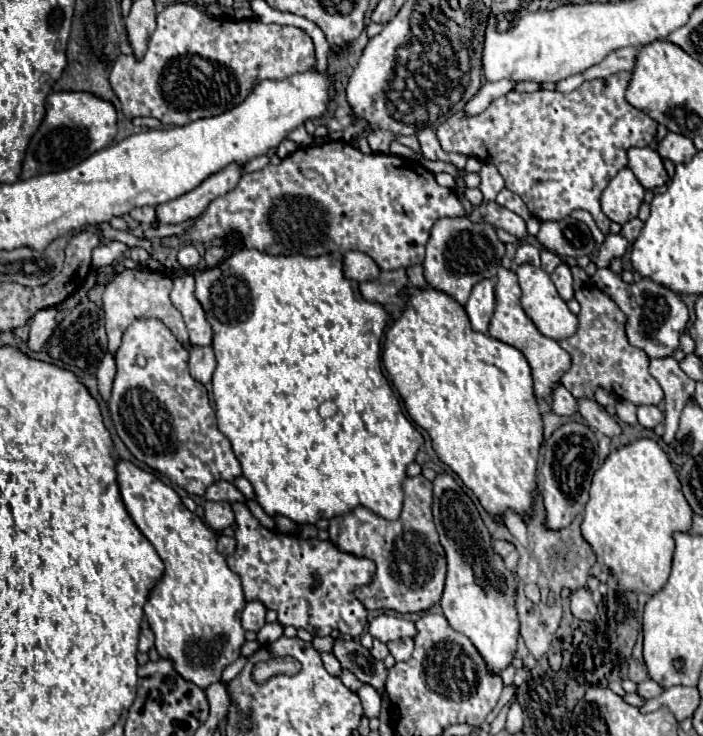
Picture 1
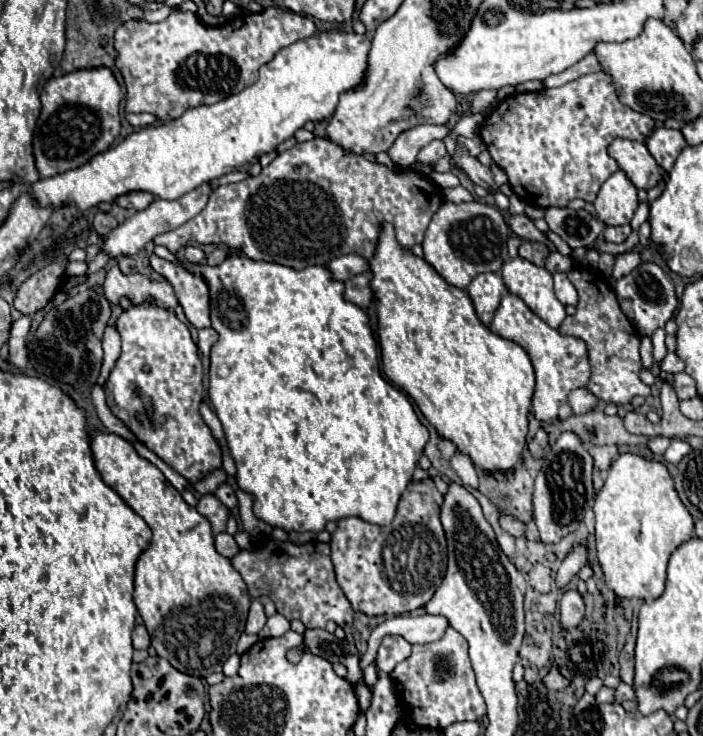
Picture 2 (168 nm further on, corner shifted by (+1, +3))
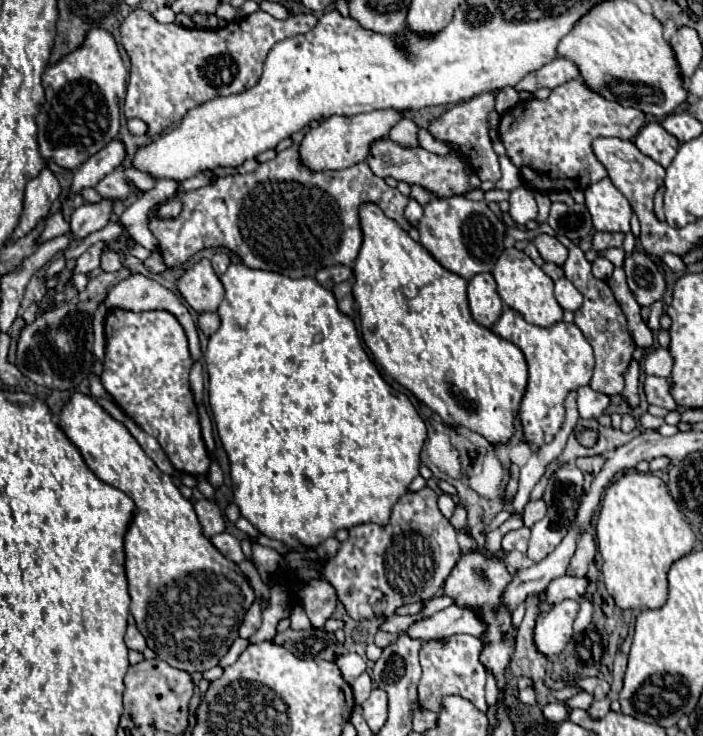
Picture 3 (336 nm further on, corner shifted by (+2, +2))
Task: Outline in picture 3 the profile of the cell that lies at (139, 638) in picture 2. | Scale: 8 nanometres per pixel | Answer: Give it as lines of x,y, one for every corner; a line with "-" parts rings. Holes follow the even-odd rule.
130,620
130,624
128,624
128,632
126,632
126,646
130,648
130,650
138,650
138,652
142,652
144,648
146,648
146,640
144,640
144,636
138,632
138,628
136,628
136,624

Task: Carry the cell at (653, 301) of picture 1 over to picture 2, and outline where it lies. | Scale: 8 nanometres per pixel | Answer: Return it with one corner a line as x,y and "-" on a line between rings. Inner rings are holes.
639,263
629,275
621,277
619,281
611,281
611,287
617,295
623,313
629,317
639,335
651,335
657,327
665,327
665,323
675,315
675,287
669,275
657,263

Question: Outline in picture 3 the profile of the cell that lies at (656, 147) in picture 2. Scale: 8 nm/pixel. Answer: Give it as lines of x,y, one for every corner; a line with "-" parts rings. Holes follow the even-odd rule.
650,122
646,124
638,136
634,138
634,144
638,146
638,150
646,156
650,156
654,162
658,162
660,166
668,168
672,158
676,156
678,150
678,140
668,134
658,122

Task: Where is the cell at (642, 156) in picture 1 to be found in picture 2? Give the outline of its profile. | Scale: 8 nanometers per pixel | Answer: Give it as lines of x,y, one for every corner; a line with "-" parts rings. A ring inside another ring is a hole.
615,139
609,145
609,155
617,161
619,169
627,175
627,179
637,187
637,189
651,189
655,187
663,171
647,151
647,147
639,141
629,141
629,139

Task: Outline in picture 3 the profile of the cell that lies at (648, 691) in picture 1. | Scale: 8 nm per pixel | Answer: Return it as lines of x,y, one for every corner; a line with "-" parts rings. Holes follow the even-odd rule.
606,696
602,700
596,700
590,708
588,708
588,714
596,716
596,718
604,718
608,712
610,712
610,704
612,704
612,698

